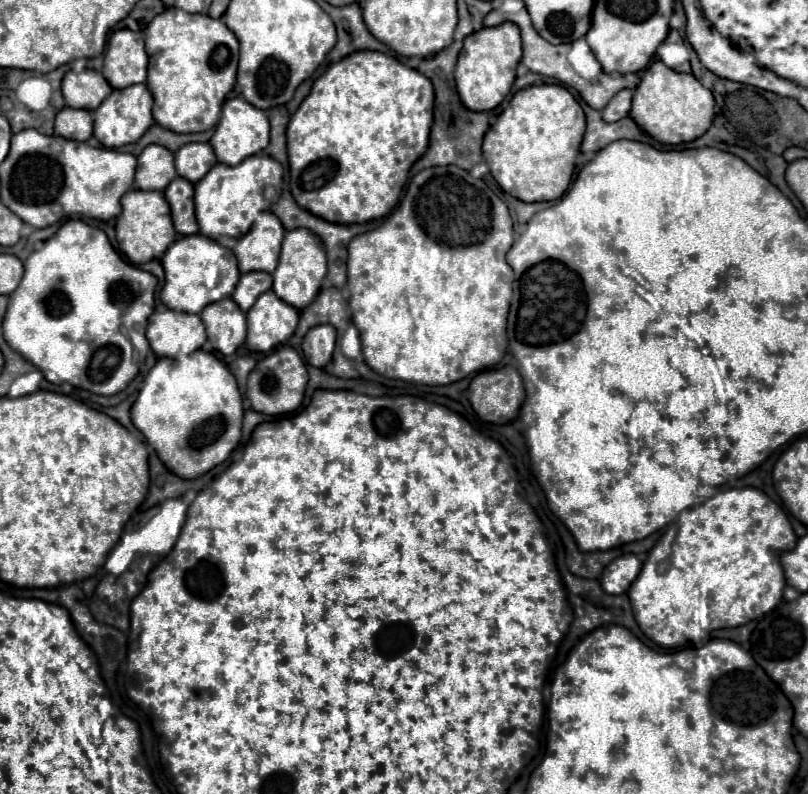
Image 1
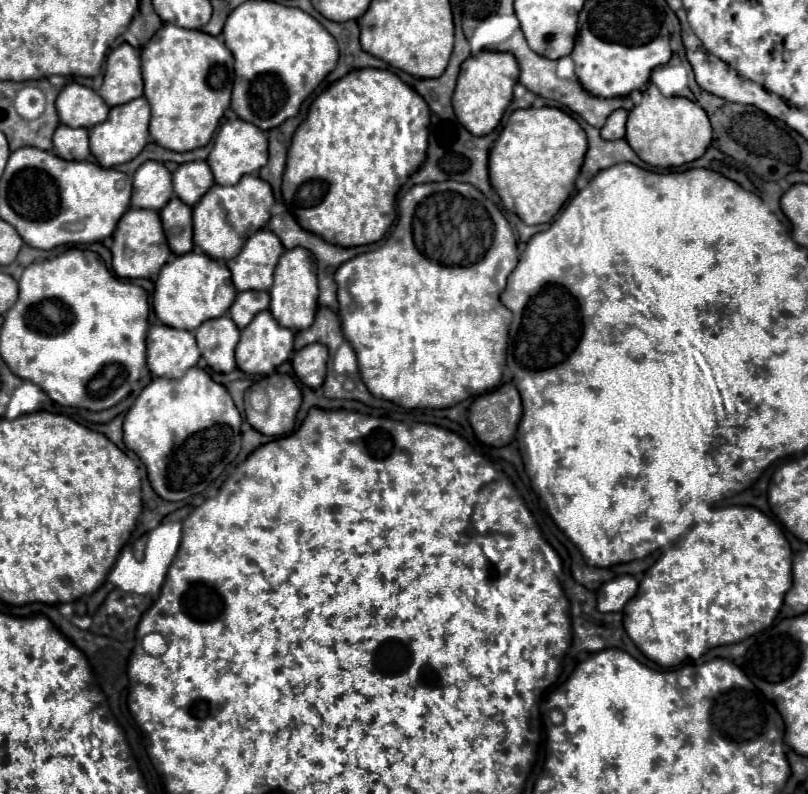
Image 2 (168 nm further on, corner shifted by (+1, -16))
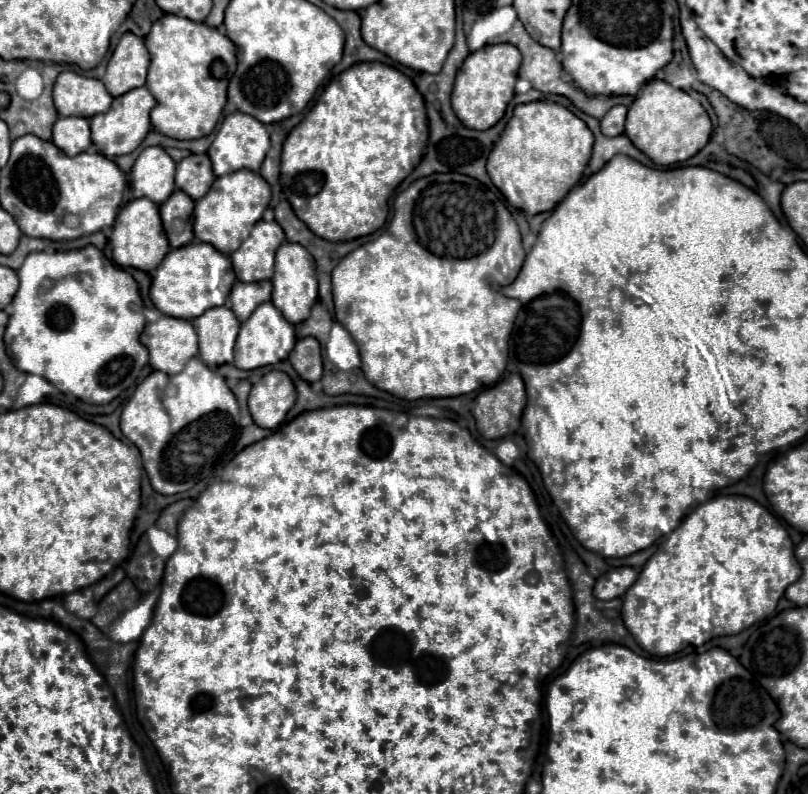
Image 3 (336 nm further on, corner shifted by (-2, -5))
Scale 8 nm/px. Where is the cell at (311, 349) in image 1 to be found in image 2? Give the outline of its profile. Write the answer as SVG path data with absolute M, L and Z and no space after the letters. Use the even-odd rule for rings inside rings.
M310 344L296 352L292 358L292 366L302 384L310 388L320 388L326 378L328 364L328 348L324 344Z

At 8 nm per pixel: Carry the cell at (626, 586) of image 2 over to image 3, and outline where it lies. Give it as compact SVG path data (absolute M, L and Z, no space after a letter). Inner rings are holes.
M617 567L597 579L593 587L593 595L603 601L623 597L635 579L637 579L637 571L633 567Z

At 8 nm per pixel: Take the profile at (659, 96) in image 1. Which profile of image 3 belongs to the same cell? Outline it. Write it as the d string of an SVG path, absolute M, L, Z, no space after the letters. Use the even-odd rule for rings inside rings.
M651 79L643 85L639 97L629 107L625 123L625 137L629 137L633 145L637 145L637 149L641 149L655 165L675 165L687 161L707 145L711 131L711 119L701 103L685 91L659 79Z

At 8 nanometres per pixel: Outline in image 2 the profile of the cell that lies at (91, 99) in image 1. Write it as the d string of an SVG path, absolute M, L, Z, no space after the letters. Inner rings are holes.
M68 84L62 88L56 100L60 122L72 128L92 128L108 118L110 108L106 102L88 86Z

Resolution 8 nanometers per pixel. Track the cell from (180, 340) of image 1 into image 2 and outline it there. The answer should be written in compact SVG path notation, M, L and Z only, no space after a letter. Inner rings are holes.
M164 324L148 330L148 370L152 376L180 378L200 358L192 332L166 328Z

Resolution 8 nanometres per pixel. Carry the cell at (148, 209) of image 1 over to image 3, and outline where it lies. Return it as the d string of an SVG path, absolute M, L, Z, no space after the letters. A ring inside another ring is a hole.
M145 197L129 201L119 211L111 237L109 237L109 245L113 251L113 261L121 267L135 267L135 269L141 269L145 273L151 273L163 261L165 253L169 251L167 237L163 235L159 209L153 201L149 201ZM111 237L113 237L113 243L111 243Z

